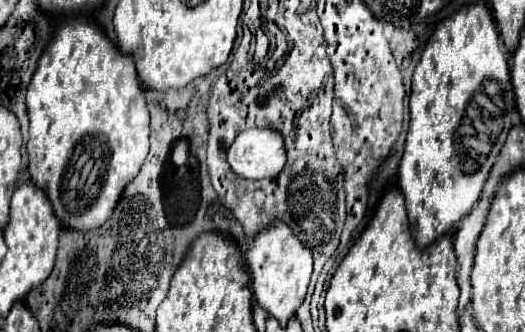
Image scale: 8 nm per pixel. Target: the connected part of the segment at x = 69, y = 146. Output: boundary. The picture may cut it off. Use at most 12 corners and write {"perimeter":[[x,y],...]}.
{"perimeter":[[62,23],[28,85],[32,183],[100,227],[148,155],[132,55]]}

